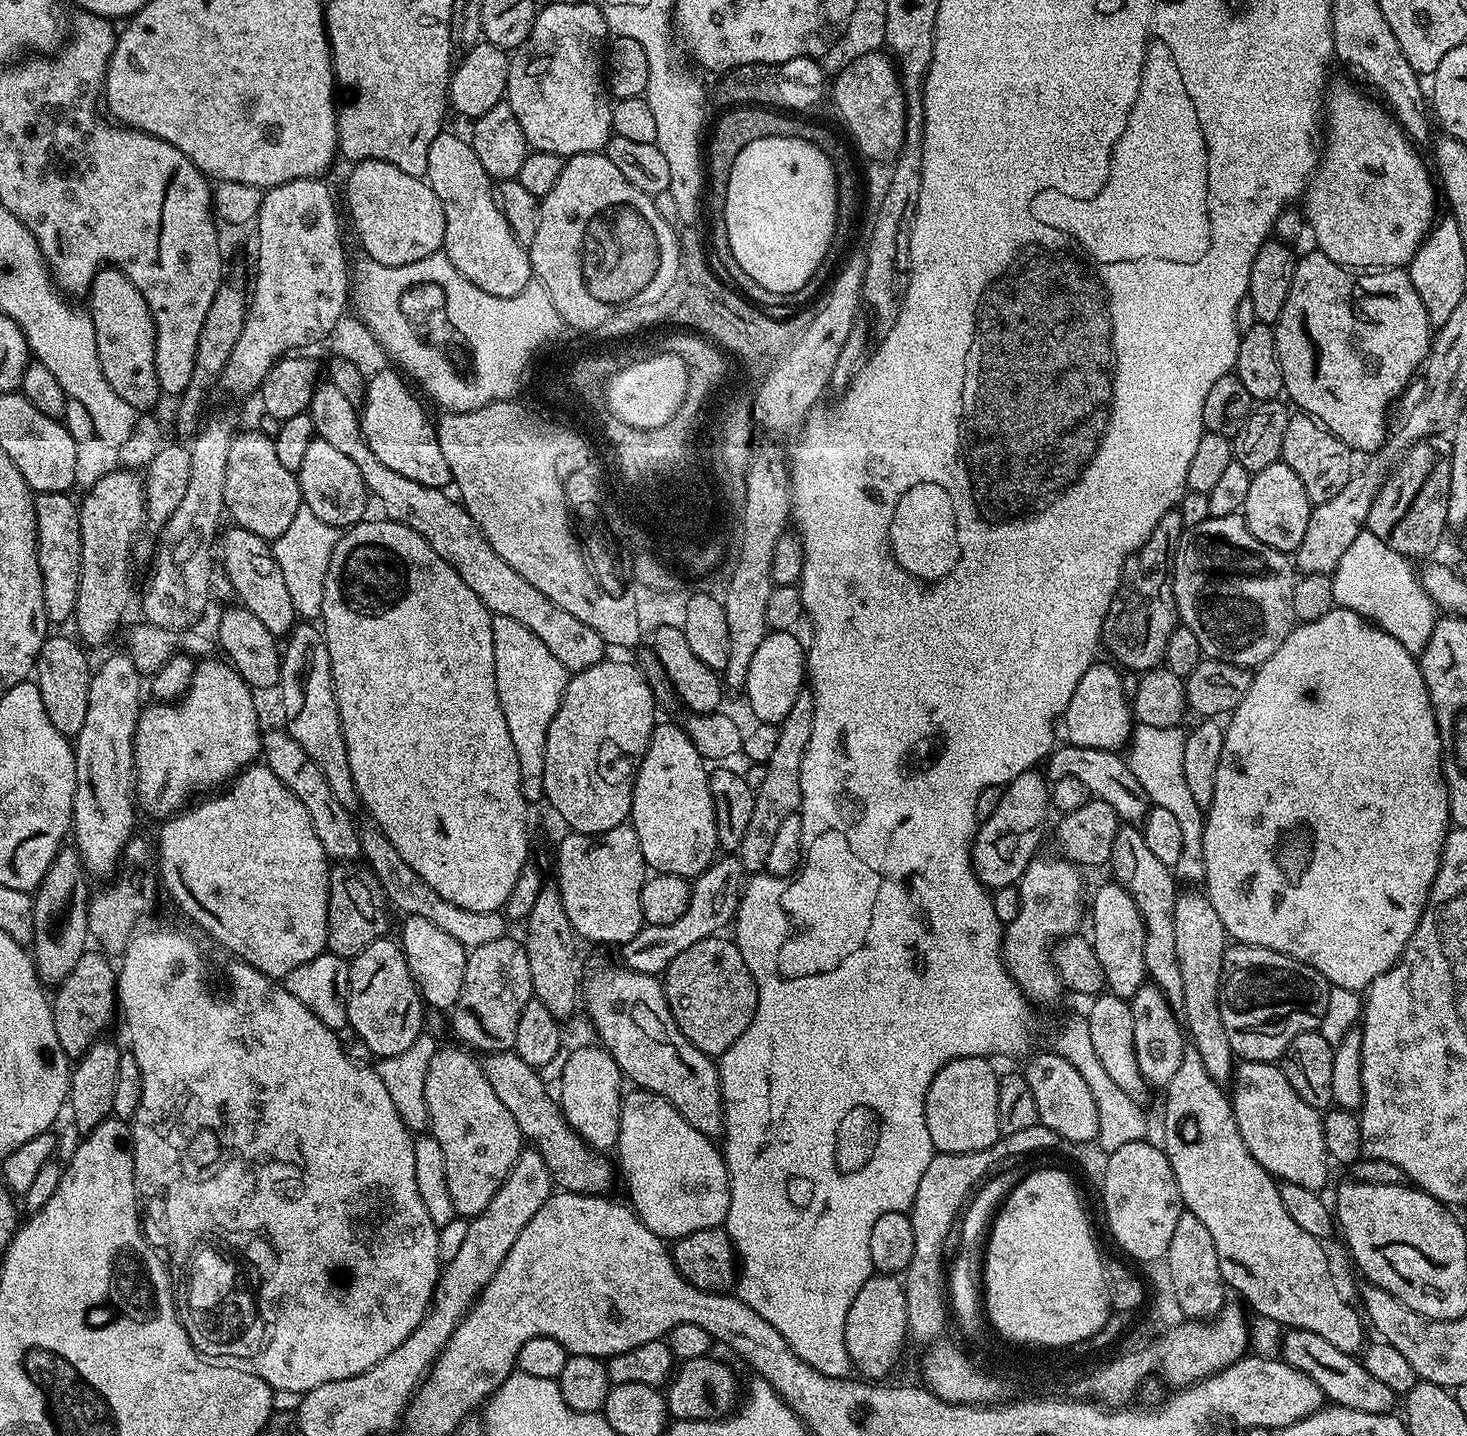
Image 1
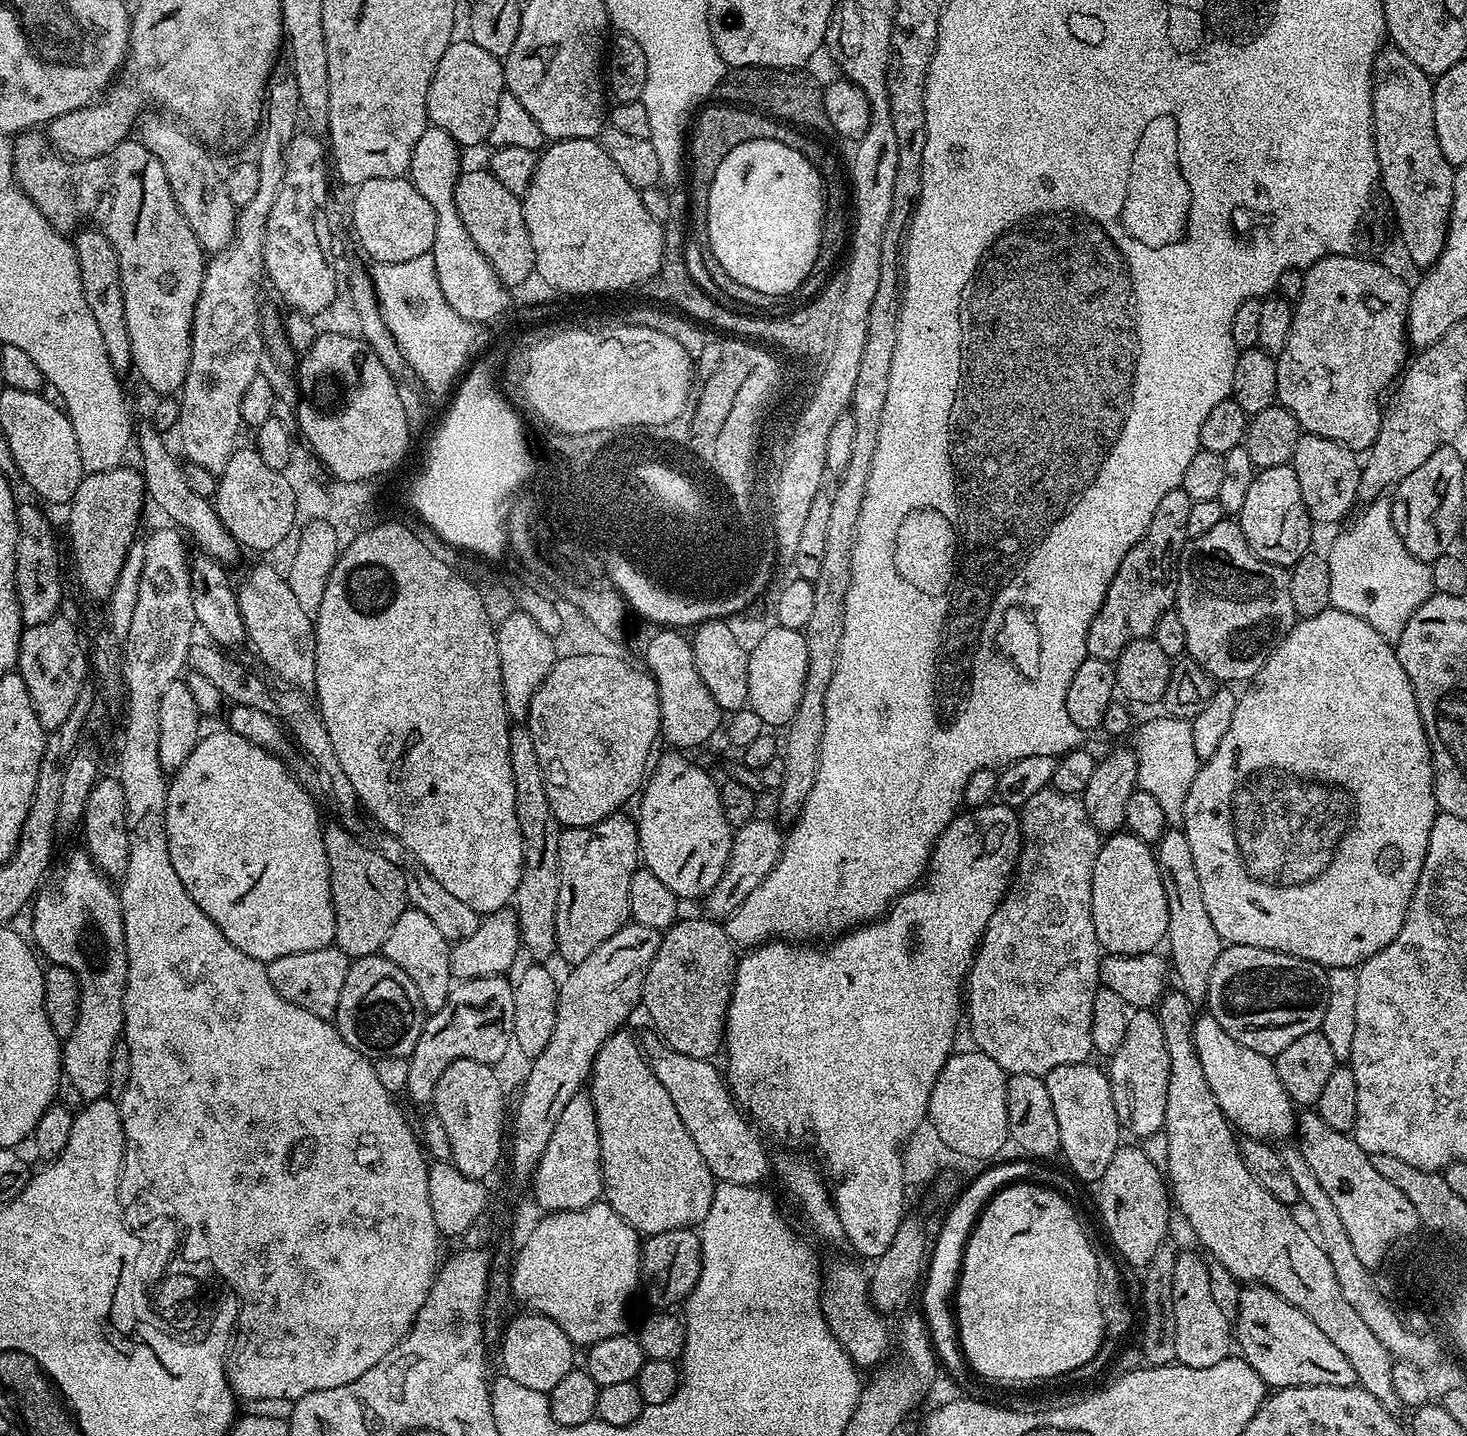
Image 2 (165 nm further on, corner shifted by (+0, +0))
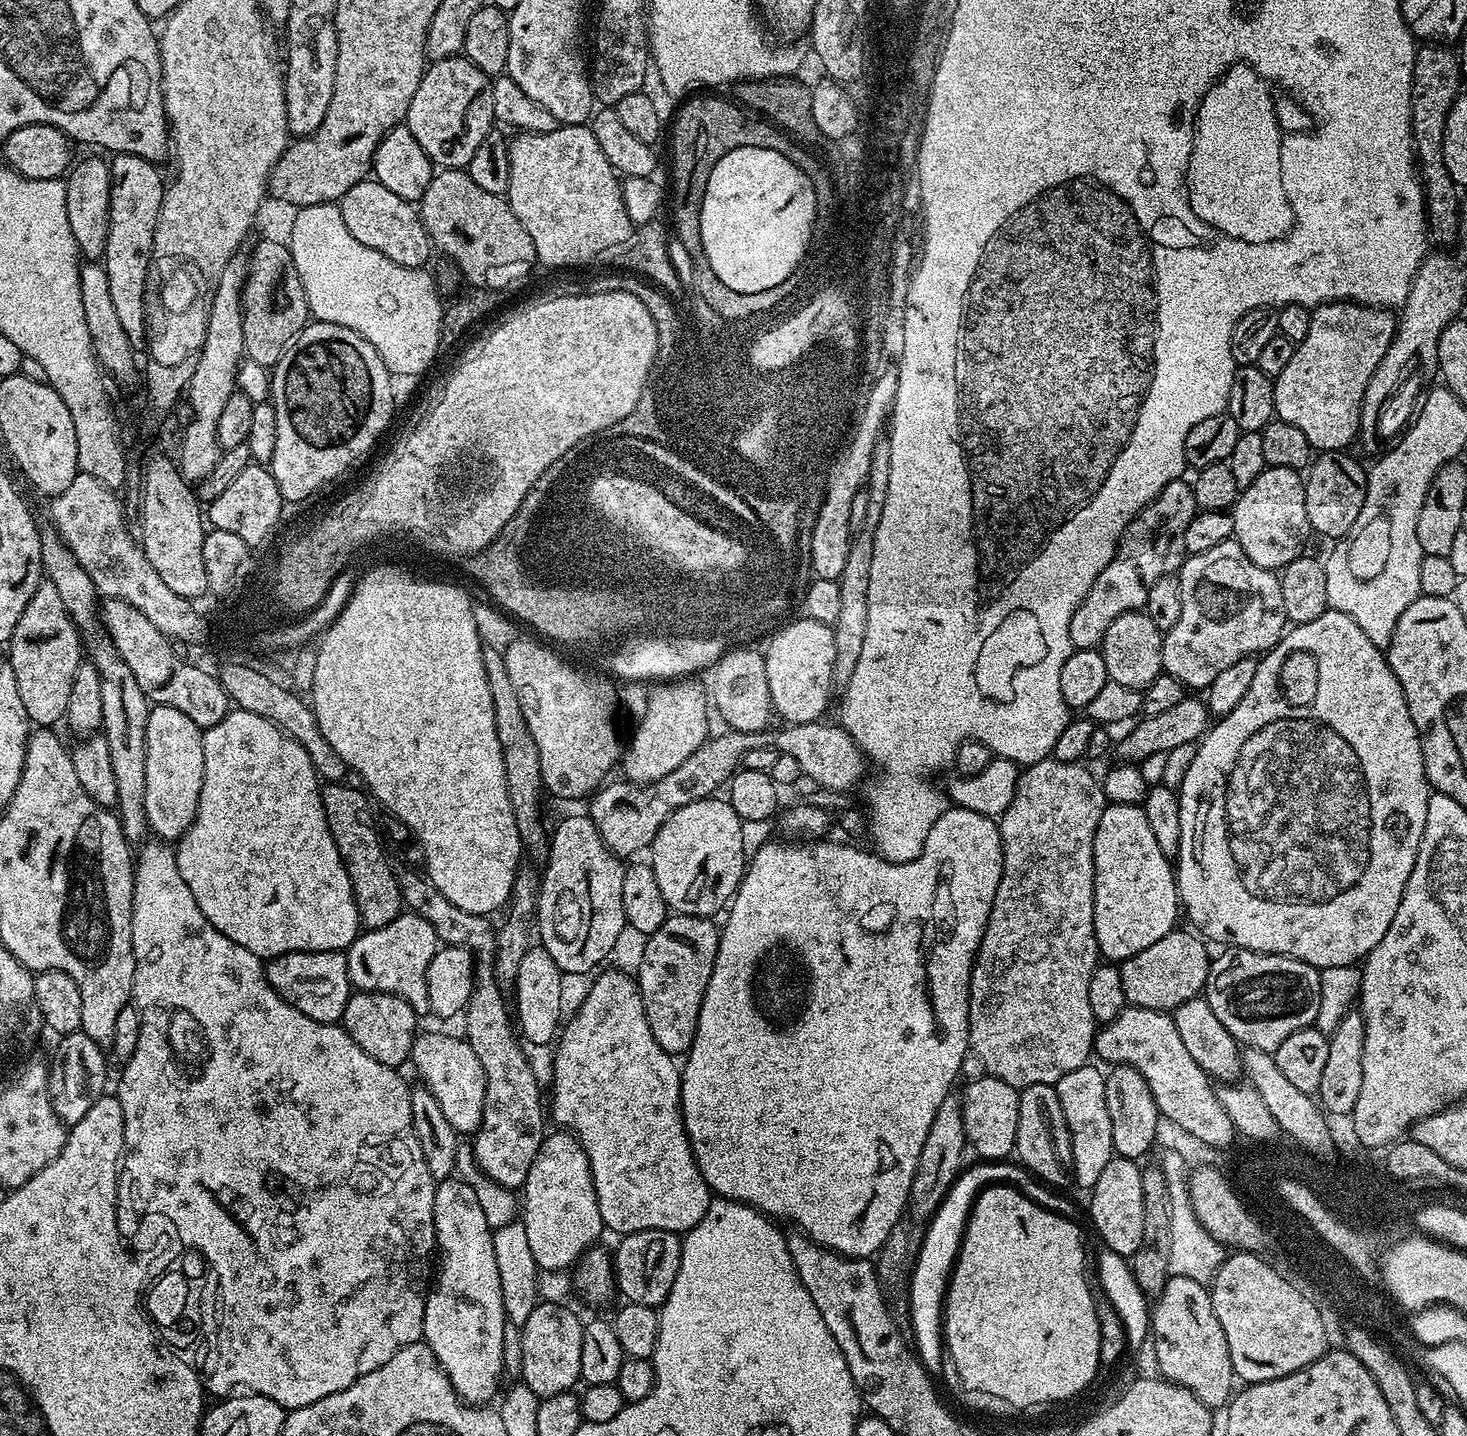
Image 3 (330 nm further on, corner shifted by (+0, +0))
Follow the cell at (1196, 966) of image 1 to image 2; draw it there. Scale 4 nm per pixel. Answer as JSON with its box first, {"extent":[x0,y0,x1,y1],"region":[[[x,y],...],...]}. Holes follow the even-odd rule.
{"extent":[1154,826,1225,1002],"region":[[[1169,826],[1162,838],[1154,846],[1158,874],[1162,878],[1162,890],[1166,890],[1166,906],[1168,907],[1167,947],[1172,947],[1170,968],[1180,979],[1179,991],[1194,1002],[1208,999],[1208,983],[1214,970],[1214,962],[1218,962],[1224,951],[1225,941],[1220,939],[1218,930],[1214,930],[1214,922],[1210,922],[1210,913],[1206,911],[1206,902],[1202,898],[1202,885],[1198,882],[1198,870],[1194,870],[1194,853],[1190,850],[1190,842],[1186,838],[1183,827]]]}

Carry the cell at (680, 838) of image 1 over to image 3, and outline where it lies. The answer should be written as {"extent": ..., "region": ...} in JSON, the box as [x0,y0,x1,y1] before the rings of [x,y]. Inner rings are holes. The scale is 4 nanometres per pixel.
{"extent":[650,798,746,917],"region":[[[709,798],[690,802],[670,818],[658,830],[652,839],[650,863],[654,870],[654,878],[658,878],[658,886],[662,889],[662,898],[666,898],[669,909],[682,916],[715,917],[716,911],[723,909],[736,895],[736,888],[746,871],[746,859],[742,850],[742,821],[734,806],[724,798]]]}

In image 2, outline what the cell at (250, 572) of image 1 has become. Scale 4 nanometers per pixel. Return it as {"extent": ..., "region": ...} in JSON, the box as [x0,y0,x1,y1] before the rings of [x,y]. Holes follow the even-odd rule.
{"extent":[138,422,242,566],"region":[[[145,422],[138,428],[138,444],[140,440],[140,460],[144,463],[142,475],[144,478],[144,490],[149,501],[152,500],[173,520],[177,529],[186,531],[192,535],[192,540],[200,544],[199,551],[203,555],[211,556],[213,560],[223,562],[232,566],[232,563],[242,555],[242,549],[233,536],[222,526],[222,522],[216,513],[215,503],[204,496],[199,496],[194,489],[188,485],[184,472],[180,469],[178,461],[172,457],[170,449],[164,445],[165,438],[156,431],[151,423]]]}

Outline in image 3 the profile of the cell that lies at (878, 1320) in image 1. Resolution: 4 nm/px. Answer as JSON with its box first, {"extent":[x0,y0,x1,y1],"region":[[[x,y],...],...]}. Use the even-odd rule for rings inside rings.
{"extent":[906,1094,966,1222],"region":[[[950,1094],[942,1102],[942,1106],[938,1106],[938,1114],[934,1114],[934,1122],[930,1125],[930,1130],[926,1134],[926,1146],[922,1146],[922,1154],[918,1158],[918,1166],[914,1170],[914,1182],[910,1186],[910,1194],[908,1195],[906,1212],[909,1217],[912,1215],[914,1219],[921,1220],[921,1222],[927,1222],[932,1219],[933,1214],[936,1213],[938,1206],[946,1198],[946,1194],[952,1188],[953,1182],[962,1171],[962,1165],[965,1163],[965,1161],[963,1162],[964,1148],[966,1152],[960,1096]]]}

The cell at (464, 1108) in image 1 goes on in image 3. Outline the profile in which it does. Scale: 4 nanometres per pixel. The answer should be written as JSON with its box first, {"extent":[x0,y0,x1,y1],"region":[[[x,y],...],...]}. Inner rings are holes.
{"extent":[410,1031,486,1134],"region":[[[421,1031],[412,1044],[410,1064],[411,1067],[414,1066],[420,1071],[421,1078],[425,1080],[421,1081],[426,1085],[428,1091],[434,1094],[440,1112],[446,1118],[446,1122],[450,1122],[450,1126],[454,1126],[457,1134],[465,1134],[464,1132],[475,1134],[482,1122],[482,1110],[486,1098],[486,1074],[482,1070],[482,1062],[478,1062],[478,1054],[474,1054],[474,1046],[470,1046],[467,1039],[457,1036],[443,1036],[440,1032]]]}

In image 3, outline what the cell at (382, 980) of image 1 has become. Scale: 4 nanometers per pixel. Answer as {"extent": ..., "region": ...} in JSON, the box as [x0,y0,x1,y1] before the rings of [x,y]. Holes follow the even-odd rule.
{"extent":[342,991,418,1069],"region":[[[353,991],[346,1002],[344,1019],[342,1026],[378,1062],[386,1066],[399,1069],[400,1064],[407,1065],[412,1054],[412,1044],[416,1041],[418,1035],[418,1017],[416,1011],[410,1007],[402,998],[394,994],[385,992],[361,992]]]}

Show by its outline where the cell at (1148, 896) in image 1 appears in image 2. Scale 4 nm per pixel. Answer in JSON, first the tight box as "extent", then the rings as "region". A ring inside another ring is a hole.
{"extent":[1155,990,1402,1413],"region":[[[1168,990],[1161,996],[1155,1009],[1162,1026],[1162,1038],[1166,1038],[1166,1054],[1170,1054],[1170,1086],[1166,1090],[1166,1118],[1162,1131],[1166,1134],[1168,1147],[1166,1180],[1179,1215],[1194,1230],[1199,1247],[1204,1247],[1215,1263],[1230,1270],[1235,1280],[1248,1286],[1260,1284],[1263,1288],[1274,1290],[1274,1294],[1278,1294],[1286,1302],[1298,1306],[1298,1310],[1302,1310],[1302,1314],[1306,1314],[1306,1318],[1310,1318],[1310,1322],[1314,1322],[1314,1326],[1318,1326],[1318,1330],[1322,1330],[1322,1334],[1326,1334],[1326,1338],[1330,1338],[1330,1342],[1334,1342],[1334,1346],[1338,1346],[1338,1350],[1346,1354],[1350,1366],[1354,1366],[1359,1387],[1374,1394],[1374,1398],[1382,1402],[1386,1411],[1399,1413],[1402,1405],[1398,1394],[1394,1392],[1393,1355],[1378,1342],[1373,1331],[1359,1318],[1358,1312],[1343,1298],[1330,1258],[1318,1249],[1317,1243],[1313,1243],[1295,1221],[1293,1209],[1278,1202],[1278,1198],[1274,1198],[1274,1194],[1265,1190],[1254,1178],[1254,1174],[1246,1170],[1237,1133],[1222,1114],[1214,1098],[1214,1090],[1210,1090],[1210,1082],[1206,1082],[1206,1070],[1202,1070],[1202,1062],[1198,1060],[1194,1038],[1198,1012],[1192,1008],[1195,1008],[1194,1001],[1186,998],[1183,992]]]}

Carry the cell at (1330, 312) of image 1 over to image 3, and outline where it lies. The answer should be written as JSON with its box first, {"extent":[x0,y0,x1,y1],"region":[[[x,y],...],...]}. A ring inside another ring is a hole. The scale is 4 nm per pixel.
{"extent":[1274,300,1397,452],"region":[[[1329,300],[1311,309],[1310,331],[1306,338],[1296,345],[1294,358],[1282,369],[1282,374],[1274,377],[1274,406],[1276,416],[1287,424],[1298,426],[1302,434],[1320,452],[1338,452],[1347,449],[1348,443],[1360,435],[1360,407],[1378,362],[1386,354],[1396,333],[1397,317],[1387,308],[1371,304],[1357,304],[1351,300]]]}

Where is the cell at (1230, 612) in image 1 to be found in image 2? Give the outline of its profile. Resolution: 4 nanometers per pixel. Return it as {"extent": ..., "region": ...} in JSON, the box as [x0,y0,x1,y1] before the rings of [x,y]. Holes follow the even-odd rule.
{"extent":[1174,518,1298,682],"region":[[[1232,518],[1218,522],[1218,526],[1207,534],[1191,537],[1184,545],[1176,569],[1178,582],[1174,611],[1182,618],[1186,630],[1187,655],[1217,682],[1251,681],[1273,650],[1288,637],[1288,631],[1298,623],[1294,601],[1290,598],[1289,569],[1258,558],[1246,542],[1239,523]]]}

